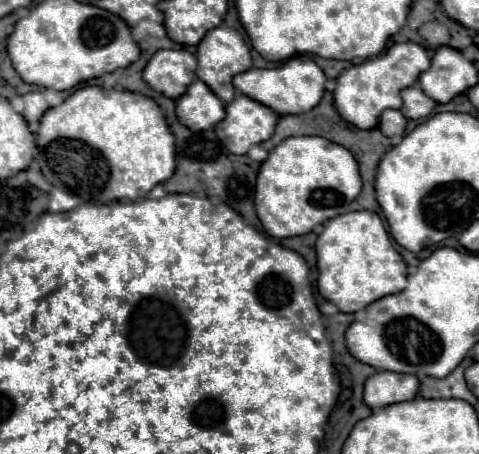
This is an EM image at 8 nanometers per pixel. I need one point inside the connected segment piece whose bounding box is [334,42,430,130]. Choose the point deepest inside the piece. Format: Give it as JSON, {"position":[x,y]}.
{"position":[363,92]}

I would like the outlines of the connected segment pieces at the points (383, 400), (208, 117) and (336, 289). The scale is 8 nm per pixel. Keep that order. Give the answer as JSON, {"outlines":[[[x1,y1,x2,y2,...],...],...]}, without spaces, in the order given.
{"outlines":[[[376,372,364,384,364,402,370,408,382,408,396,402,406,402,418,394,418,378,414,374]],[[196,80,190,84,190,90,176,100,176,114,192,132,204,132,224,118,226,104,202,80]],[[346,212,326,222,324,232,316,240,316,254,320,272,318,292,336,304,340,312,364,310,374,300,406,288,408,266,376,212]]]}

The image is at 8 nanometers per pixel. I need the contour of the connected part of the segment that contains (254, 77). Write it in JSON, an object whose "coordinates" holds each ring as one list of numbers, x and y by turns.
{"coordinates":[[306,54,292,56,282,66,276,66,276,68,252,68,248,72,234,76,234,88,240,94,254,98,264,106,270,106,280,116,302,114,312,110,324,94,324,82,326,82,326,76,322,68]]}

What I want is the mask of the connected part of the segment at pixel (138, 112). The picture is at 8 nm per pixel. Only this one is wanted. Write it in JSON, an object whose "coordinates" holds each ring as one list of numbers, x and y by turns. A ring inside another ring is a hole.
{"coordinates":[[102,86,78,88,60,106,50,108,42,116,36,140,62,184,88,204,144,198,156,184,172,178,176,168,174,134,170,132,160,106,152,98,128,90,106,90]]}

